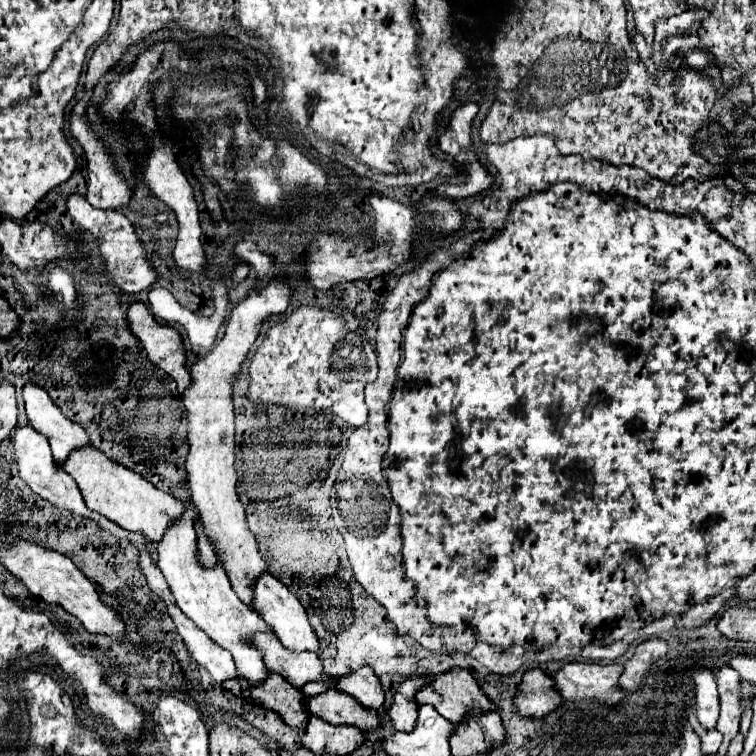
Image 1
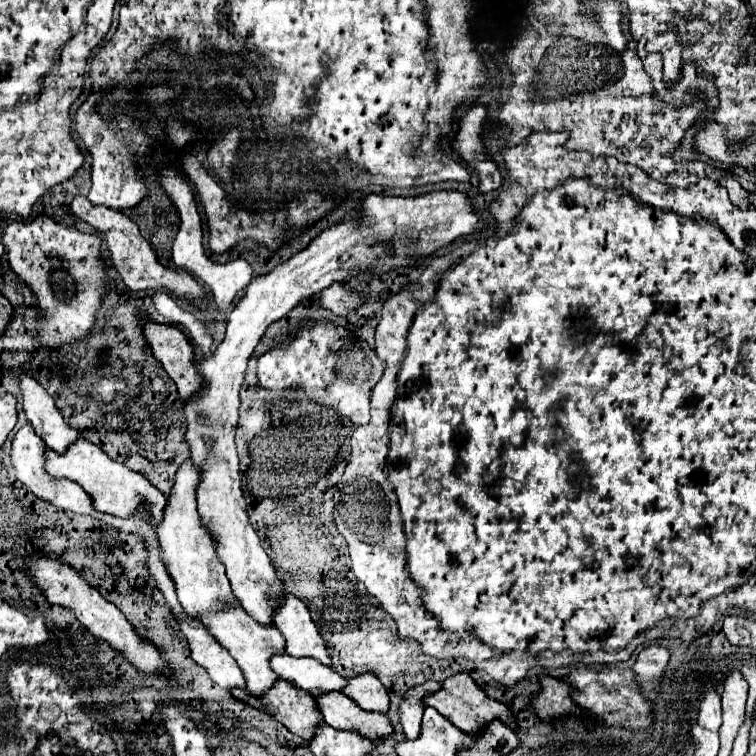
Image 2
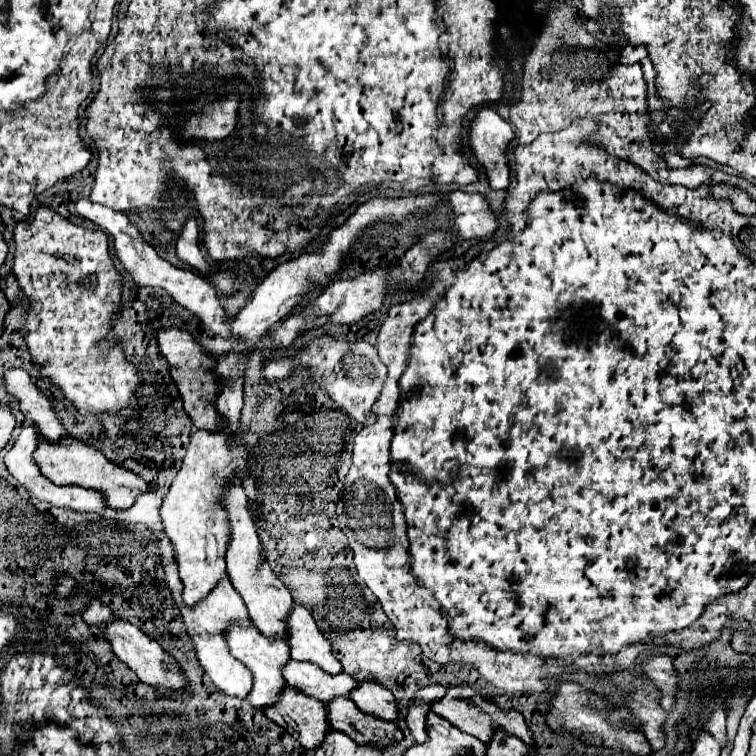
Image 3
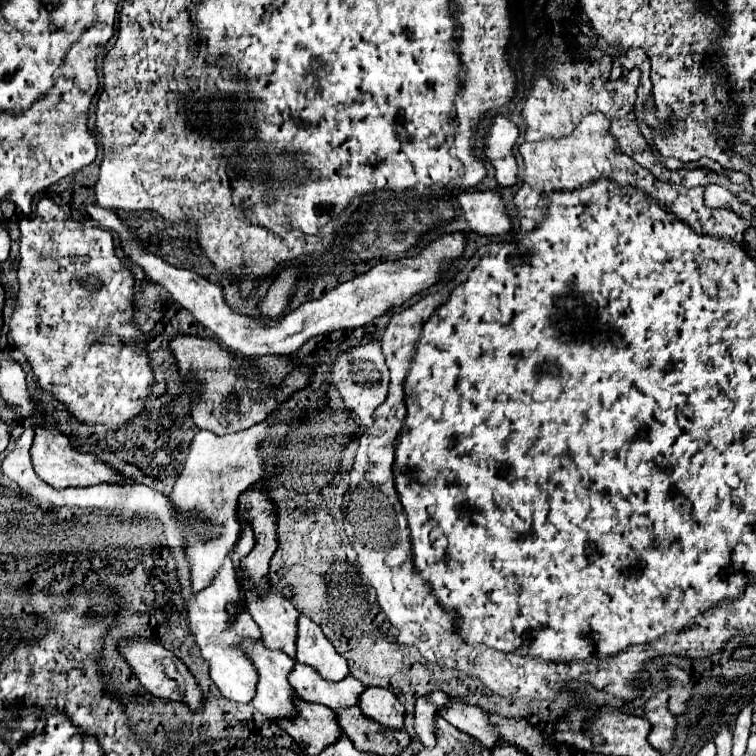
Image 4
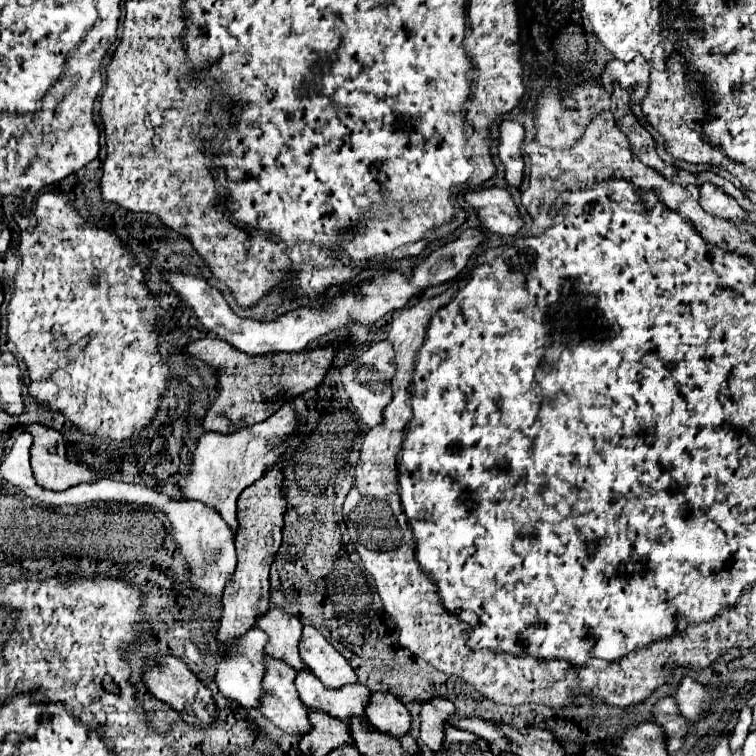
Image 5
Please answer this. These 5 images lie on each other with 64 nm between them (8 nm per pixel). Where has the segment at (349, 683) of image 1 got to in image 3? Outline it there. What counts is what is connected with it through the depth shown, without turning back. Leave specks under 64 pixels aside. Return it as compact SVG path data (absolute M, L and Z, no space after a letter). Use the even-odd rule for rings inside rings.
M362 680L350 692L350 698L364 714L380 716L382 720L388 720L388 722L396 720L396 700L392 692L382 684L376 684L372 680Z

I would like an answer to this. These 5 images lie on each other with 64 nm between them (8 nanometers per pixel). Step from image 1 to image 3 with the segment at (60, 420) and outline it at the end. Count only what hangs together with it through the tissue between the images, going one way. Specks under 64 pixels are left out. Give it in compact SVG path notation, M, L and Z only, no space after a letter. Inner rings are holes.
M12 368L4 372L4 380L6 390L20 400L22 414L36 424L38 434L42 434L48 442L58 444L66 436L66 428L56 416L52 402L46 398L46 394L32 384L30 374L20 368Z

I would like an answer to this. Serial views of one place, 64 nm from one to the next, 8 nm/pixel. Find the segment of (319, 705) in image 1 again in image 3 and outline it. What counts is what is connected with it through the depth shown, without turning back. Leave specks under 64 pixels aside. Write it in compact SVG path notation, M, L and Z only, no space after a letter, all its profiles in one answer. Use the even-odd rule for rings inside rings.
M338 696L332 704L326 704L328 722L332 728L340 728L340 732L348 732L358 744L374 744L376 748L388 746L396 738L396 724L380 720L376 716L368 716L352 704L350 698Z

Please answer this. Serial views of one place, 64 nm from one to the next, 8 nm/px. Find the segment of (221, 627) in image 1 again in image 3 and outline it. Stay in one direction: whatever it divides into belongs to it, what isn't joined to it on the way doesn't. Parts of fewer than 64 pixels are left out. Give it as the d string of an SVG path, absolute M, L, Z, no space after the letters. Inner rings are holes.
M208 430L194 432L188 454L160 508L162 530L176 552L174 558L184 586L182 600L188 608L202 602L226 574L224 552L228 544L228 518L224 508L220 508L220 498L230 474L240 472L246 466L246 458L248 452L234 442L228 444L226 436ZM232 622L226 630L224 630L224 640L230 648L230 654L234 658L238 658L240 662L244 662L244 666L250 668L254 684L252 684L252 692L248 694L248 702L262 710L264 706L270 706L278 700L278 694L282 692L282 688L286 686L280 666L290 658L290 648L286 640L268 640L268 636L260 636L260 632L256 632L256 626L244 626L238 622Z

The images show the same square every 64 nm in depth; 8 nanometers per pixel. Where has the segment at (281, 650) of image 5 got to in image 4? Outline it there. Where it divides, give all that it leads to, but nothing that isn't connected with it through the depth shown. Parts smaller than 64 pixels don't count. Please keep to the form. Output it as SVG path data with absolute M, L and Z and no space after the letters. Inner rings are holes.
M272 584L264 596L260 596L260 592L244 592L244 596L254 622L260 626L264 646L280 648L294 658L298 610L290 598L280 594Z

